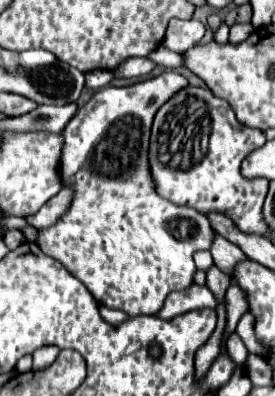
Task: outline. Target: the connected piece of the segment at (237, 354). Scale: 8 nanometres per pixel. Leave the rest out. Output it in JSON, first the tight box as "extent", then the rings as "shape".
{"extent":[227,332,249,366],"shape":[[[236,332],[231,333],[227,340],[227,352],[238,366],[243,366],[249,354]]]}

